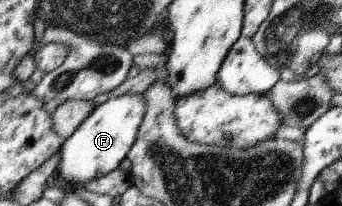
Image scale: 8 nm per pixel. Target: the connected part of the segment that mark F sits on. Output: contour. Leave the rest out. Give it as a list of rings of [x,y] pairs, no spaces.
[[[141,94],[114,96],[96,106],[92,113],[74,130],[74,133],[61,142],[55,176],[63,183],[76,187],[86,184],[92,178],[104,176],[115,170],[126,159],[128,150],[136,140],[140,122],[144,118],[146,102]]]

